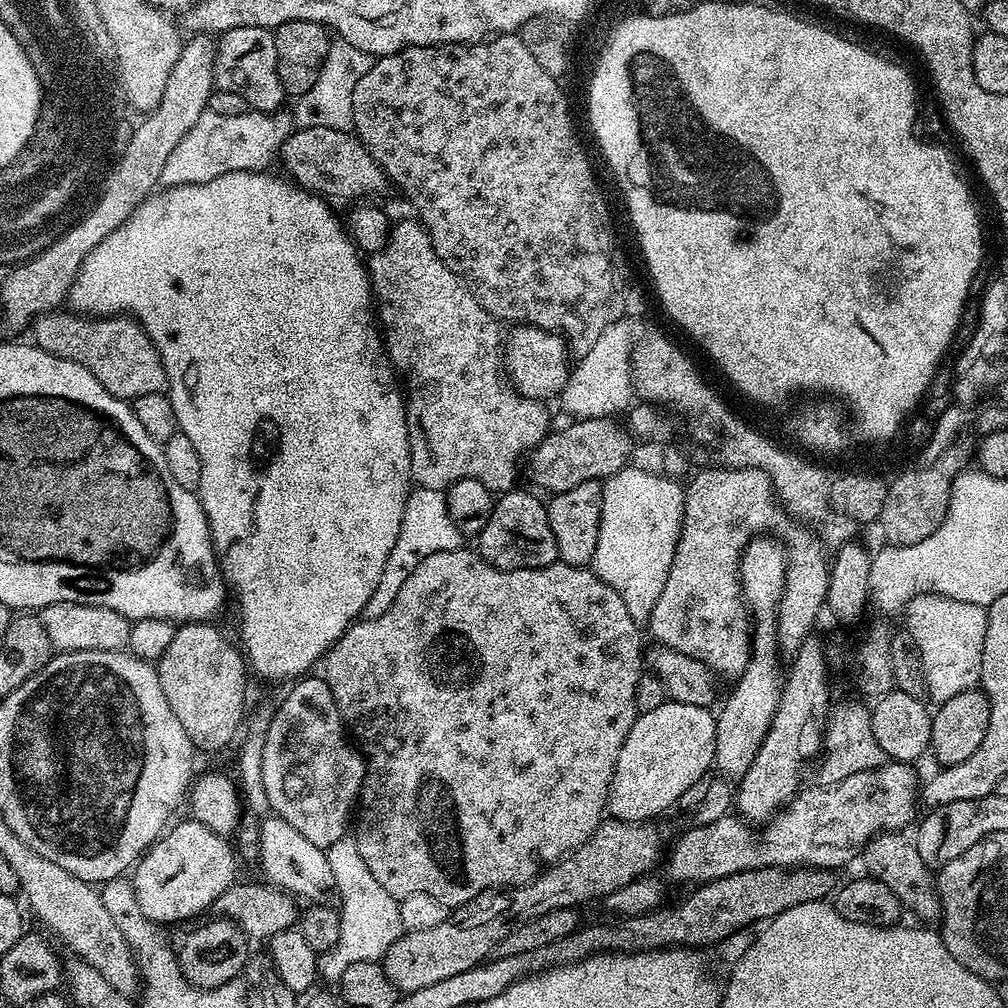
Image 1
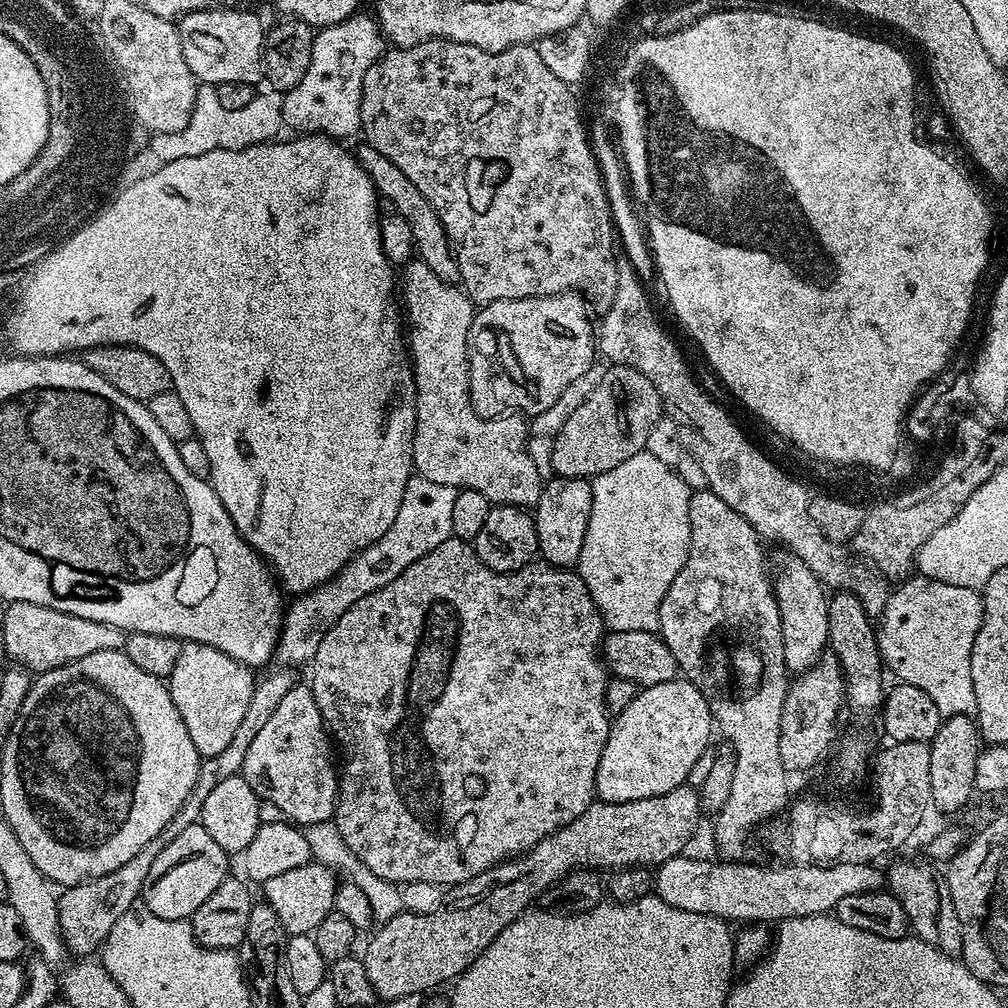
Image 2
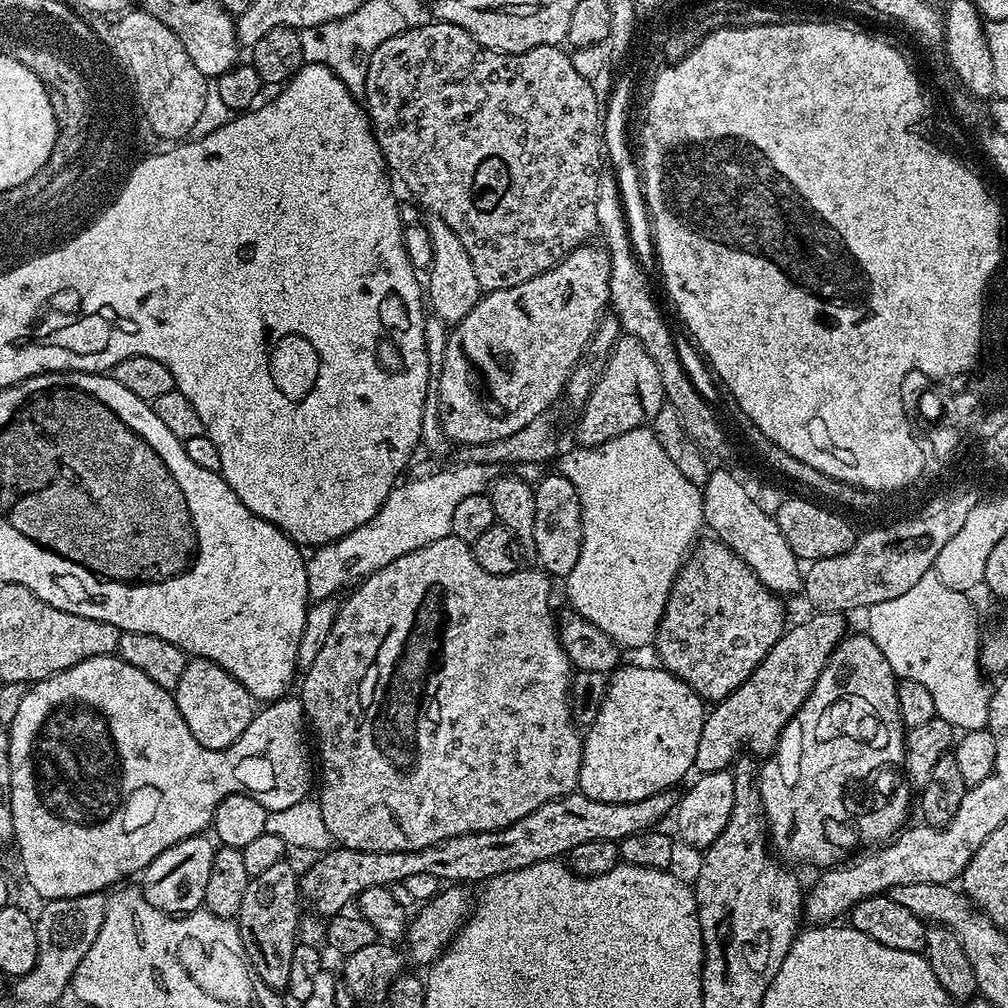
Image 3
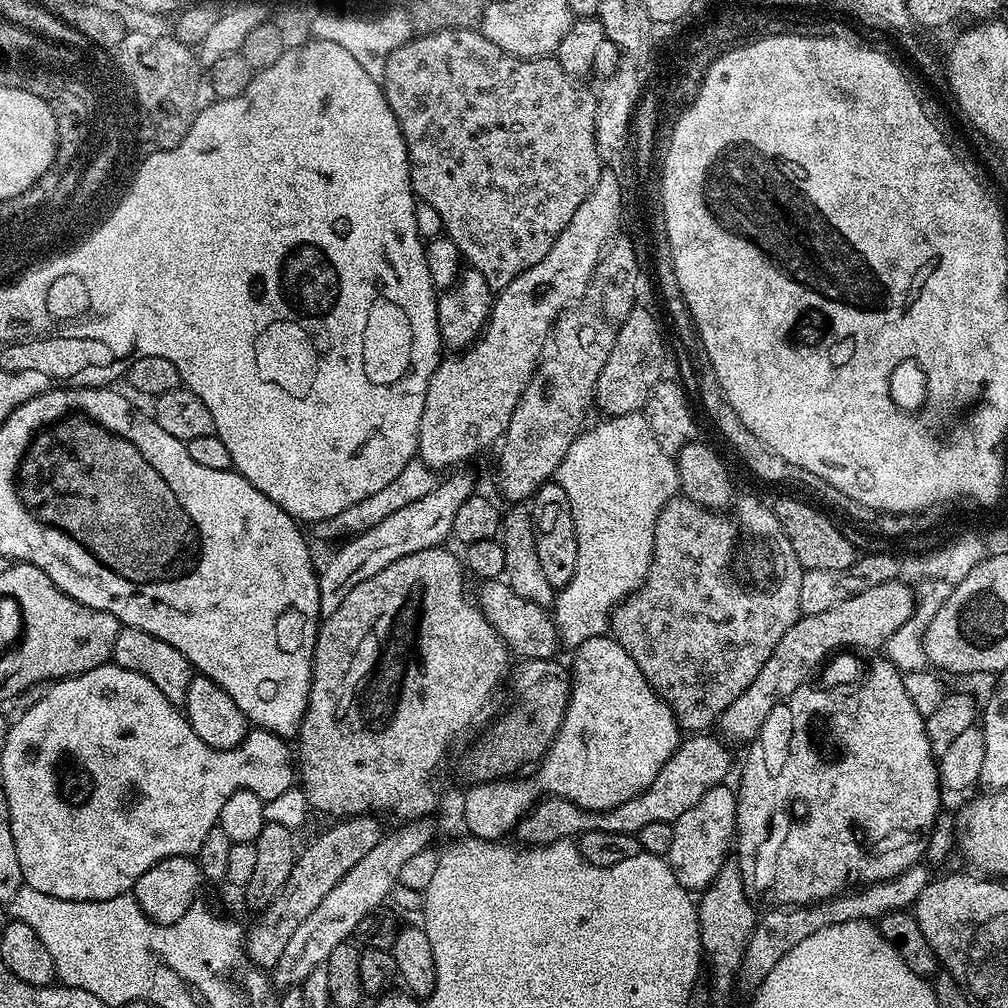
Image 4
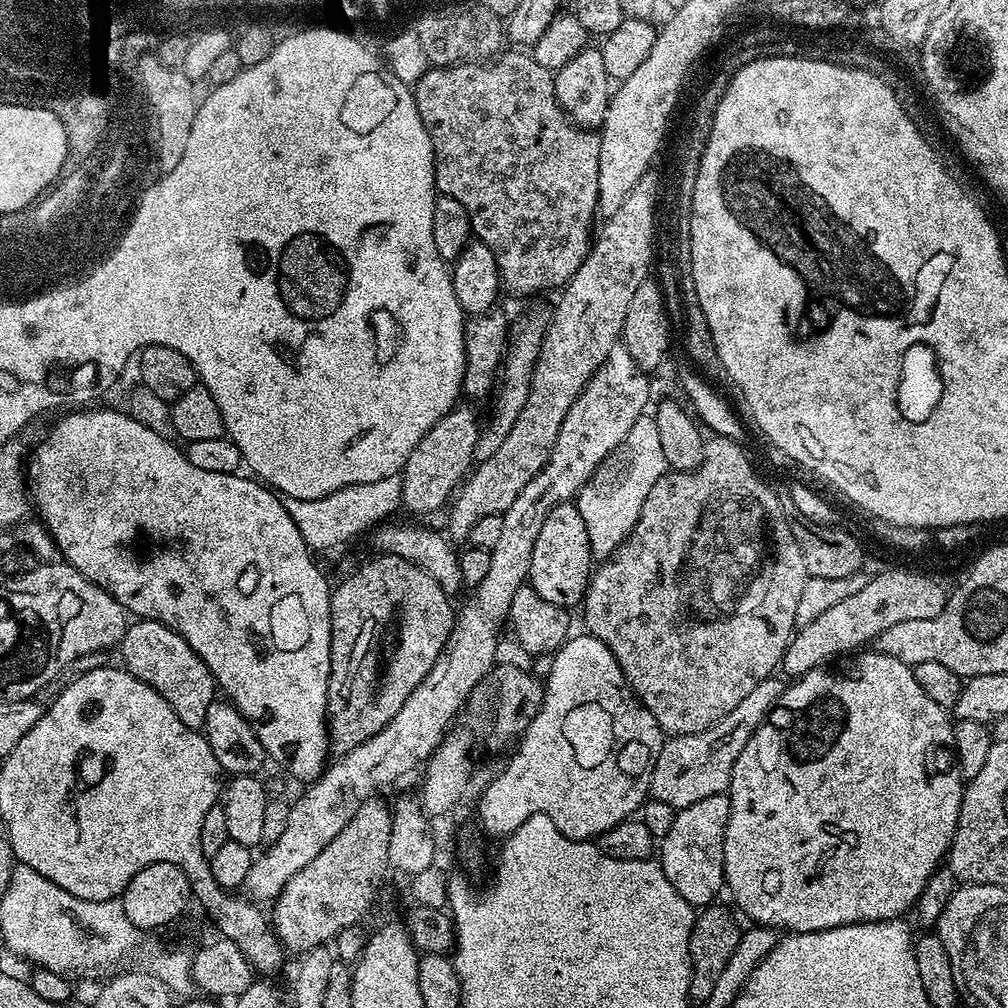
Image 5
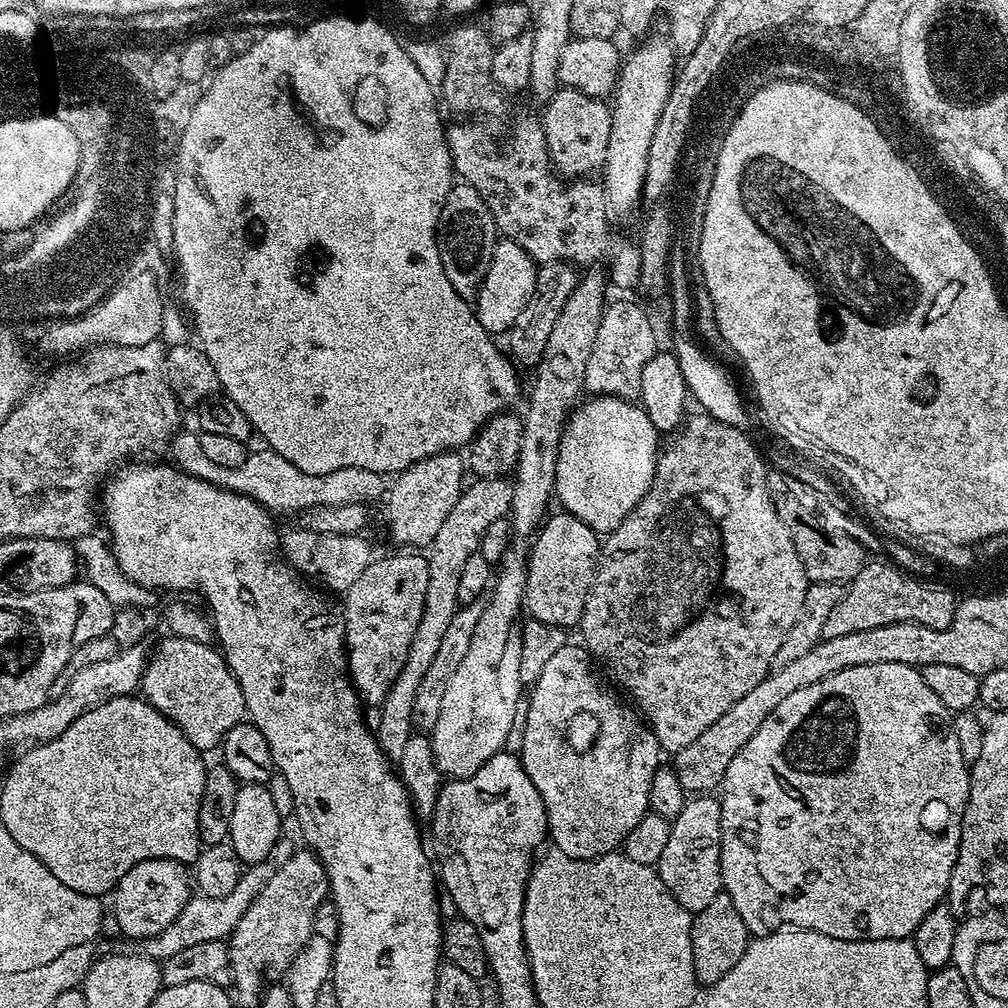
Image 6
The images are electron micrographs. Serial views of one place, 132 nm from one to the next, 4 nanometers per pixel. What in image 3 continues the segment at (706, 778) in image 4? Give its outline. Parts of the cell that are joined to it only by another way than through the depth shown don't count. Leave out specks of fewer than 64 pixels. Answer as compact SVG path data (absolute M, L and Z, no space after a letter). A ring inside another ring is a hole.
M577 790L568 796L563 796L557 800L546 802L538 806L526 818L518 818L510 826L502 830L493 832L471 832L462 834L454 838L446 838L434 846L426 846L422 850L406 850L405 852L367 852L366 850L350 850L339 846L323 853L305 872L300 876L300 891L303 899L312 903L312 908L323 918L331 918L337 914L343 913L348 903L355 901L370 886L389 887L403 882L410 878L410 874L434 874L441 882L459 882L464 886L472 886L475 880L487 882L492 880L498 874L506 874L514 870L522 870L526 866L534 866L543 860L554 860L563 857L574 846L581 842L590 842L591 840L615 840L619 842L630 834L647 832L655 829L656 824L664 815L671 813L675 809L678 800L671 791L659 792L650 798L642 798L638 802L629 804L615 804L614 802L598 802L592 800L583 792Z

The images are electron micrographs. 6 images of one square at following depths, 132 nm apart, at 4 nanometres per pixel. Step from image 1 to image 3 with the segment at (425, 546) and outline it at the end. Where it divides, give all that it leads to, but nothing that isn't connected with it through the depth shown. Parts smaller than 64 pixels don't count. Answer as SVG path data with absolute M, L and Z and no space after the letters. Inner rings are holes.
M457 464L457 468L444 468L417 480L405 479L397 483L374 518L334 542L319 545L313 551L316 553L306 560L309 597L313 601L333 599L340 594L336 592L342 591L344 584L351 580L356 582L371 576L390 566L390 562L402 558L402 554L410 554L422 546L430 546L430 542L438 542L438 538L452 535L454 510L461 504L462 498L487 493L498 479L495 464Z

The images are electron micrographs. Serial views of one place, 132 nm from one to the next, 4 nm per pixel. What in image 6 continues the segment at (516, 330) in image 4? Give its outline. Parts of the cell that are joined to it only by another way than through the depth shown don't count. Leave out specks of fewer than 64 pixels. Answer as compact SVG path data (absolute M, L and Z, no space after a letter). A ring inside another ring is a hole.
M459 451L439 452L430 458L422 458L422 462L414 462L405 472L395 473L393 482L386 492L388 500L388 532L396 544L405 544L408 550L424 550L431 544L434 534L442 527L446 514L454 510L454 502L458 502L462 489L465 487L466 460Z

